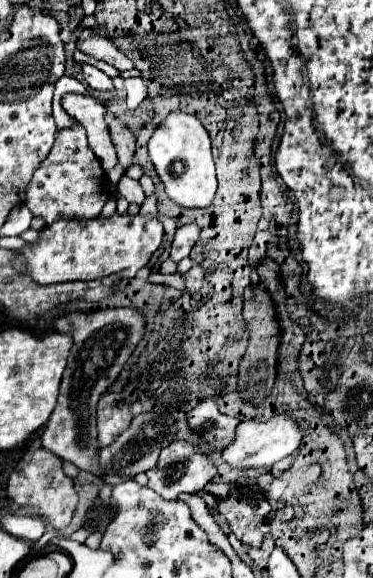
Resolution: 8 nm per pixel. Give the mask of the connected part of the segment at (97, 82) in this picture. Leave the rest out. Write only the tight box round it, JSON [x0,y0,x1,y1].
[83,64,115,90]

